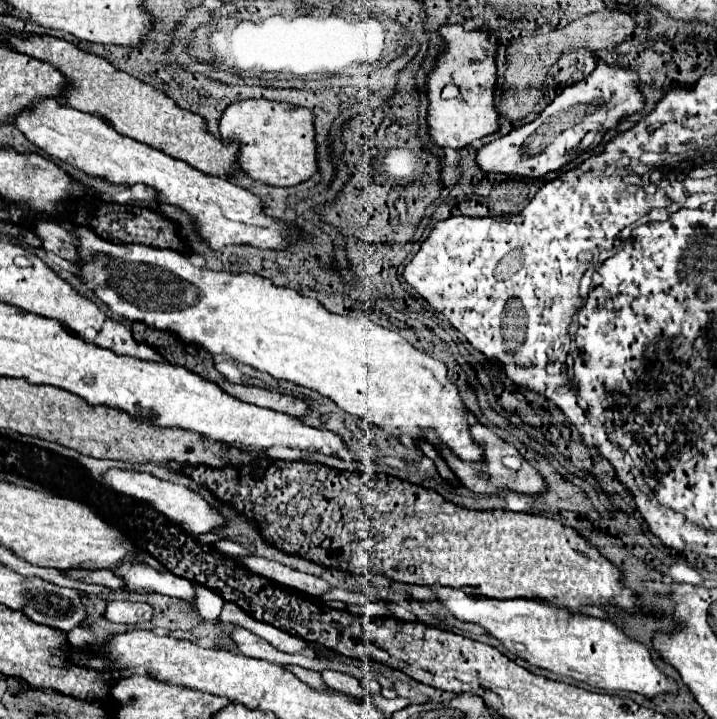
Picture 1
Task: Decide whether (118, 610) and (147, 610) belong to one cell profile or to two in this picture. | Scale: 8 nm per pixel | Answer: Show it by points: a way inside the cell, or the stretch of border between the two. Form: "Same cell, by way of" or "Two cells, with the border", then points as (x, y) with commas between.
Same cell, by way of (146, 609)

